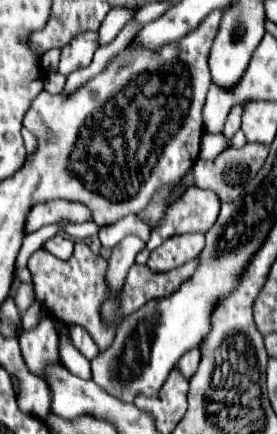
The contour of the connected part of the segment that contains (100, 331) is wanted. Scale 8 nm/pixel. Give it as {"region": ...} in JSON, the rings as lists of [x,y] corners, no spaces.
{"region":[[[77,242],[71,258],[61,262],[61,258],[53,258],[47,250],[39,248],[37,252],[31,254],[27,268],[33,274],[37,300],[41,300],[45,306],[51,306],[51,312],[59,320],[83,326],[93,336],[99,350],[105,350],[113,342],[115,330],[109,328],[99,316],[101,302],[107,298],[107,284],[105,284],[107,262],[103,260],[101,254],[93,254],[85,242]]]}

